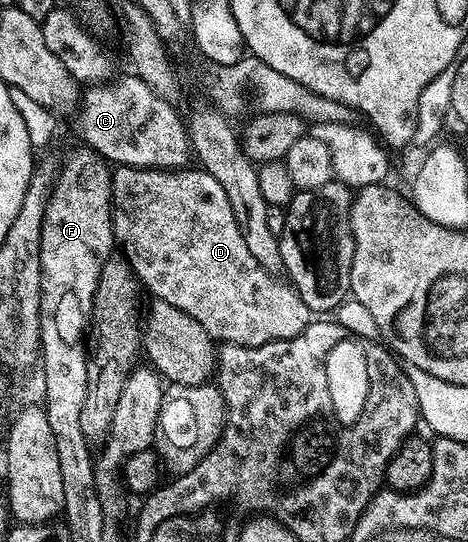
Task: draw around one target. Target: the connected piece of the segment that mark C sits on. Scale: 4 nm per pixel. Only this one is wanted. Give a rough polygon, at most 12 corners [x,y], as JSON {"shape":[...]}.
{"shape":[[136,76],[90,85],[82,143],[106,163],[177,172],[186,119]]}

